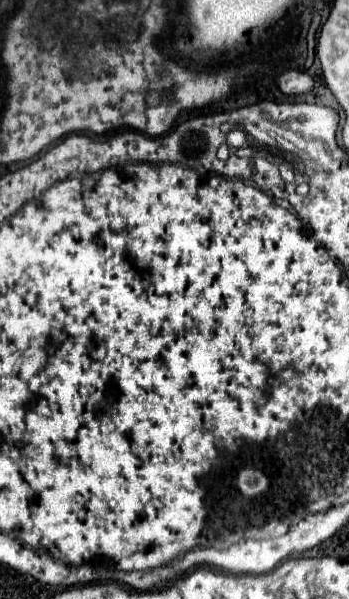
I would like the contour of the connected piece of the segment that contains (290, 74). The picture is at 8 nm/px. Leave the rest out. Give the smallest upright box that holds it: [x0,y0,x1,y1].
[279,69,315,95]

